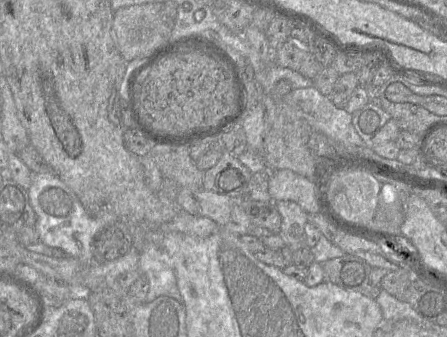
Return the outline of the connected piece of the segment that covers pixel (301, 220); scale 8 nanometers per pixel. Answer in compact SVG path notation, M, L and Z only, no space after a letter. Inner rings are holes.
M293 201L275 202L275 206L281 216L279 234L285 242L285 246L307 247L304 228L308 222L308 214Z

